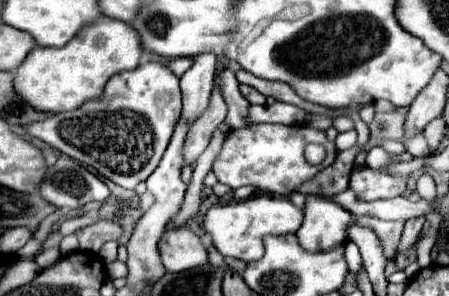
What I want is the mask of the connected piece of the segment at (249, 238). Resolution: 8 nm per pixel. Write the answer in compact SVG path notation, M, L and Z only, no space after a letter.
M255 195L237 203L213 205L205 215L203 227L213 237L213 245L225 257L229 255L245 263L251 263L263 257L263 239L267 235L297 233L301 223L303 223L303 211L297 209L289 199L271 197L271 195Z

